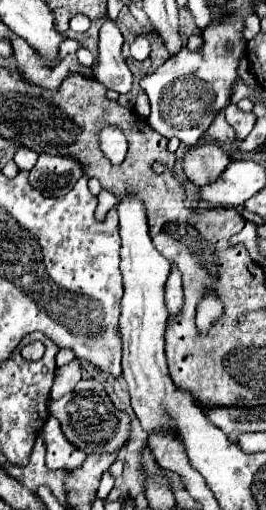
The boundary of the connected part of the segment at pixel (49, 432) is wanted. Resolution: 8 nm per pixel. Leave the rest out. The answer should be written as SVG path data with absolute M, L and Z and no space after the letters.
M49 416L49 420L45 422L41 430L41 438L45 440L47 446L49 468L77 468L87 460L87 454L65 438L59 421L53 416Z

